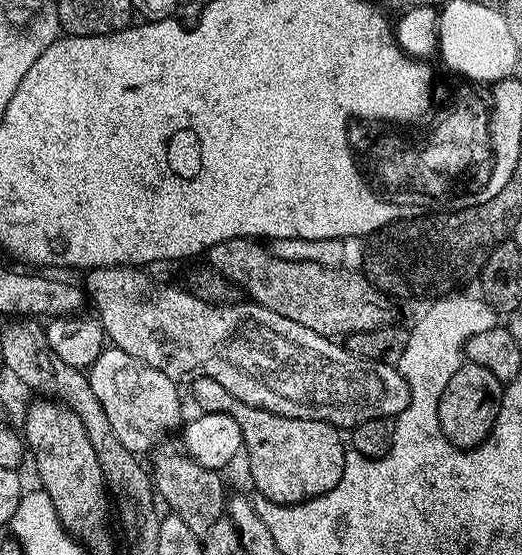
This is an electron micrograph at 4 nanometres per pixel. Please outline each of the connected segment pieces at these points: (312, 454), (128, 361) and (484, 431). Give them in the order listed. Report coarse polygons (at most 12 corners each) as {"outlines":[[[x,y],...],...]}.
{"outlines":[[[197,376],[201,413],[238,422],[259,495],[305,504],[344,473],[341,429]],[[105,347],[86,375],[126,450],[181,427],[177,381]],[[462,363],[438,402],[438,422],[463,450],[484,443],[505,385]]]}

